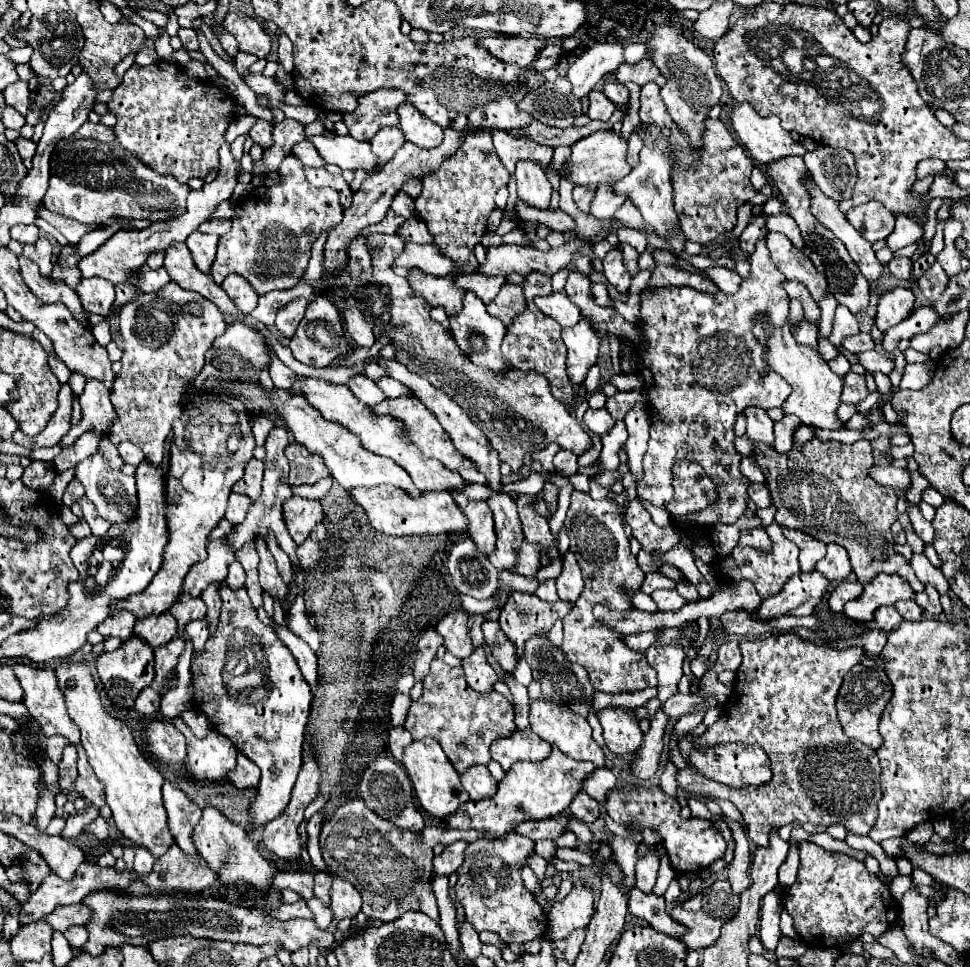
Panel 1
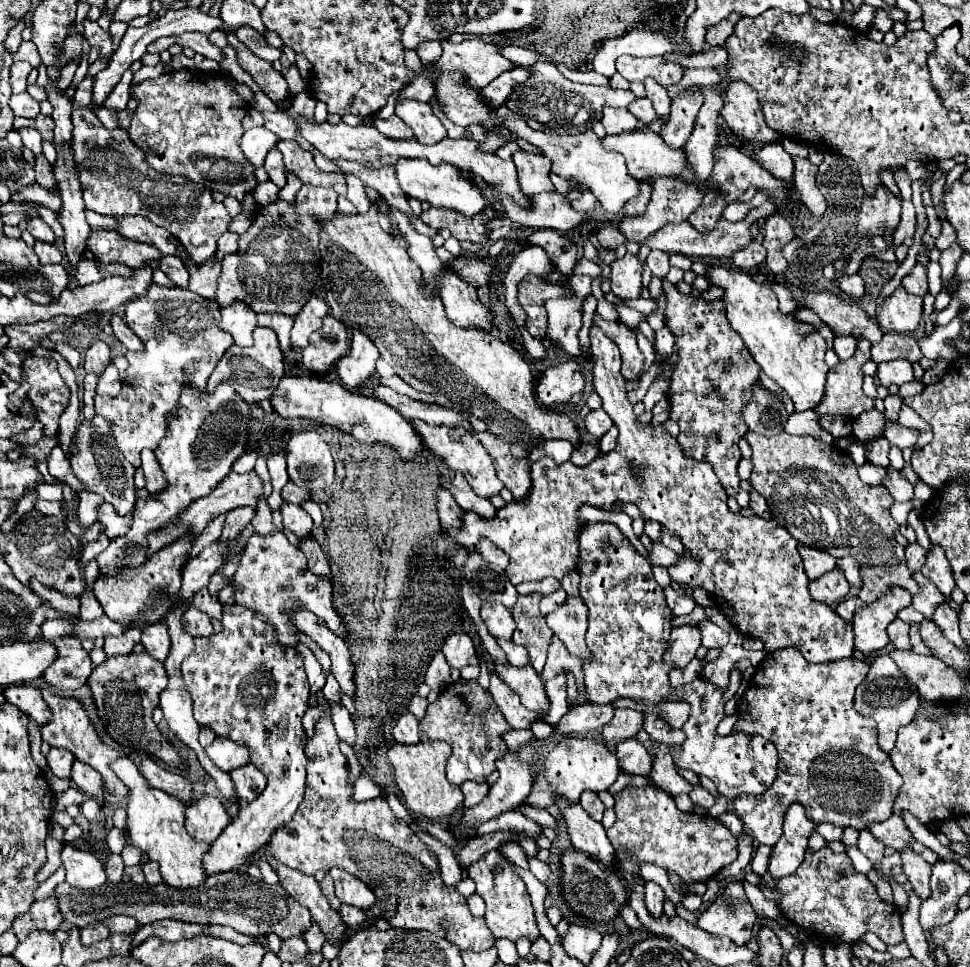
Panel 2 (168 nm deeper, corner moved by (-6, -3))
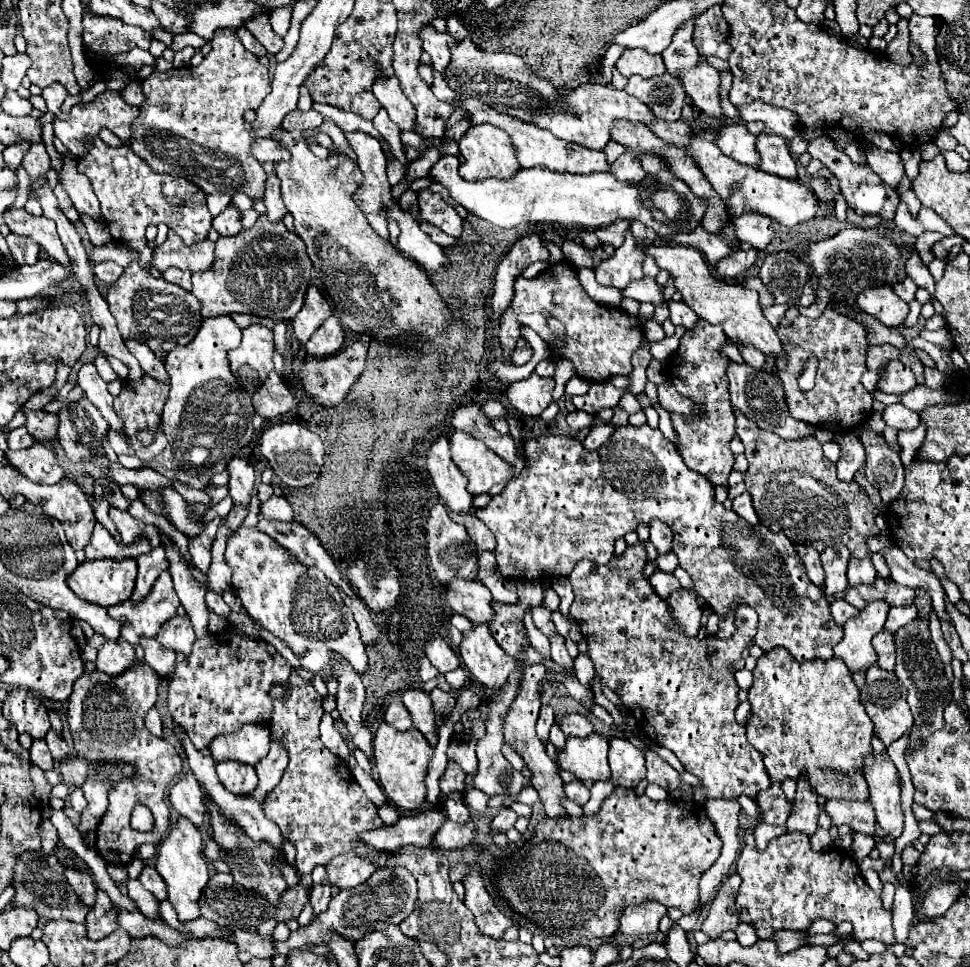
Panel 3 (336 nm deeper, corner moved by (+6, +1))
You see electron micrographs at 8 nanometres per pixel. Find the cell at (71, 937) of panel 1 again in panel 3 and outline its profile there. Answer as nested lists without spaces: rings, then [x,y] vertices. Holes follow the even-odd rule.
[[[98,889],[98,899],[94,909],[86,915],[86,929],[92,941],[100,941],[118,929],[118,911],[112,905],[106,891],[102,889]]]

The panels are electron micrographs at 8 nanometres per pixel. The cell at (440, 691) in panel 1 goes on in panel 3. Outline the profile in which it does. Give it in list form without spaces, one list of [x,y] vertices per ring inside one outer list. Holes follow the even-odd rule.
[[[448,763],[444,775],[440,777],[440,791],[444,795],[454,793],[454,791],[464,791],[464,787],[466,787],[464,779],[466,779],[466,773],[456,763]]]

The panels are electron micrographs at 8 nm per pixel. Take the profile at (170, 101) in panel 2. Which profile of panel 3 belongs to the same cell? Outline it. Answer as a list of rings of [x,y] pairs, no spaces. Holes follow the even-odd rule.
[[[220,29],[214,33],[212,51],[204,57],[198,67],[180,67],[170,69],[166,73],[154,71],[148,79],[142,81],[142,91],[146,95],[146,103],[140,105],[140,115],[132,123],[132,151],[144,159],[156,173],[180,175],[194,185],[198,185],[204,193],[246,193],[250,199],[264,197],[264,183],[266,171],[262,165],[252,157],[250,145],[252,137],[244,125],[244,113],[260,107],[262,99],[270,91],[270,77],[268,69],[260,65],[258,57],[244,49],[240,43],[236,29]]]

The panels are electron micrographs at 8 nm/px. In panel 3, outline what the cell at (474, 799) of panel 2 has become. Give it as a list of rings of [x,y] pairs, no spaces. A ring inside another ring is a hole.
[[[450,793],[448,795],[448,799],[444,801],[444,811],[446,811],[446,817],[450,821],[460,823],[460,825],[468,823],[468,819],[470,819],[470,811],[464,805],[464,799],[460,797],[460,793]]]

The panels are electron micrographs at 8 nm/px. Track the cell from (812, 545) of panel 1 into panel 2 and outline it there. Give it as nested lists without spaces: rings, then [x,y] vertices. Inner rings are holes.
[[[798,545],[798,551],[804,559],[804,571],[808,575],[810,581],[822,577],[824,573],[832,571],[836,567],[836,557],[820,551],[820,549],[814,549],[814,547],[808,547],[808,545]]]

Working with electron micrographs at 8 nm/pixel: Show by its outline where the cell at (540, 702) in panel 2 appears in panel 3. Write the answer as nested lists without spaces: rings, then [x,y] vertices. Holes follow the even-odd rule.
[[[484,623],[474,625],[472,631],[464,631],[458,649],[464,667],[486,687],[500,689],[512,669],[516,669],[516,659],[504,653]]]

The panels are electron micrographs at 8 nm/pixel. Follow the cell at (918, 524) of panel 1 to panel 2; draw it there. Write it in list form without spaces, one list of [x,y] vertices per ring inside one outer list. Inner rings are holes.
[[[934,543],[930,545],[930,551],[926,553],[926,561],[922,565],[922,575],[926,579],[930,579],[942,595],[950,597],[952,589],[954,589],[954,579],[952,579],[952,569],[950,569],[950,563],[944,555],[944,549],[936,547]]]

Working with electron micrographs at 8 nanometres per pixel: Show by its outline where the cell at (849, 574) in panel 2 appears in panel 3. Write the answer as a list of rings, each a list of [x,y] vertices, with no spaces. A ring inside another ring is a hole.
[[[872,557],[864,559],[850,559],[848,565],[848,581],[850,585],[860,585],[860,583],[874,583],[876,581],[876,569],[872,563]]]

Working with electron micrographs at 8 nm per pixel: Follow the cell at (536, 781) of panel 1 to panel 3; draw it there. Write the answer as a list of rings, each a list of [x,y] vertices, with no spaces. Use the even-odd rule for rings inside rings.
[[[592,733],[588,737],[570,737],[566,749],[558,753],[558,765],[582,781],[608,781],[608,737]]]

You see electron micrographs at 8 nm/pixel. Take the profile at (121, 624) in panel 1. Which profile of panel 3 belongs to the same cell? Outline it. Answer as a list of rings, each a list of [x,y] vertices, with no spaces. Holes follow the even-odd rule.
[[[124,639],[106,641],[104,647],[98,651],[98,659],[96,659],[96,667],[112,677],[128,671],[128,667],[132,667],[132,663],[136,663],[134,647],[130,643],[126,643]]]

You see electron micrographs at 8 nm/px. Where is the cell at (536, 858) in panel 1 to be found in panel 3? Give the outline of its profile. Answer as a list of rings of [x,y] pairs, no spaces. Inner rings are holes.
[[[502,809],[494,819],[492,819],[492,831],[500,831],[500,833],[506,833],[510,827],[514,827],[518,815],[512,811],[512,809]]]

